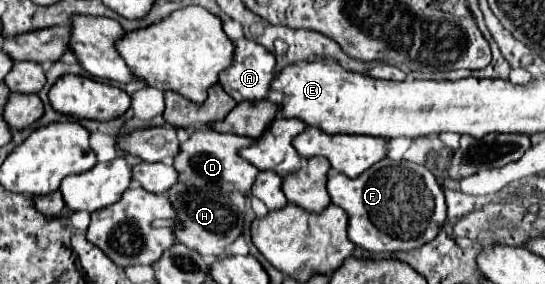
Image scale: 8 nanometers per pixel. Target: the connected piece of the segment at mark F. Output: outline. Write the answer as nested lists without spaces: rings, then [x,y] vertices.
[[[384,158],[358,178],[330,174],[326,188],[332,204],[348,214],[348,238],[368,252],[392,254],[398,250],[414,250],[430,242],[446,218],[444,192],[434,174],[406,160],[396,162]]]

